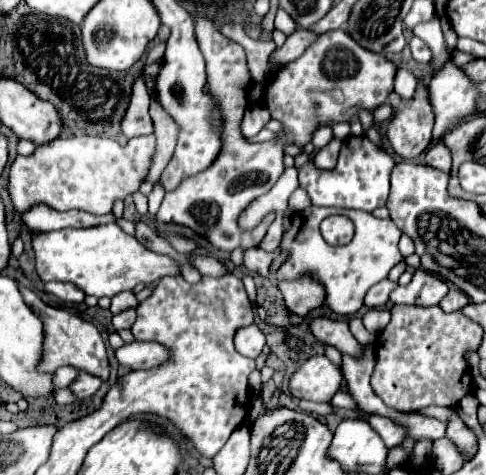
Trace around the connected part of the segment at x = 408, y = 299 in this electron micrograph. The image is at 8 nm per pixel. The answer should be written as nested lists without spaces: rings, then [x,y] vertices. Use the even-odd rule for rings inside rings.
[[[418,269],[414,273],[414,279],[406,285],[406,287],[396,287],[390,293],[390,301],[392,303],[404,303],[404,305],[422,305],[422,307],[430,307],[430,305],[438,305],[444,295],[448,293],[448,283],[438,279],[432,273],[426,273],[422,269]]]

